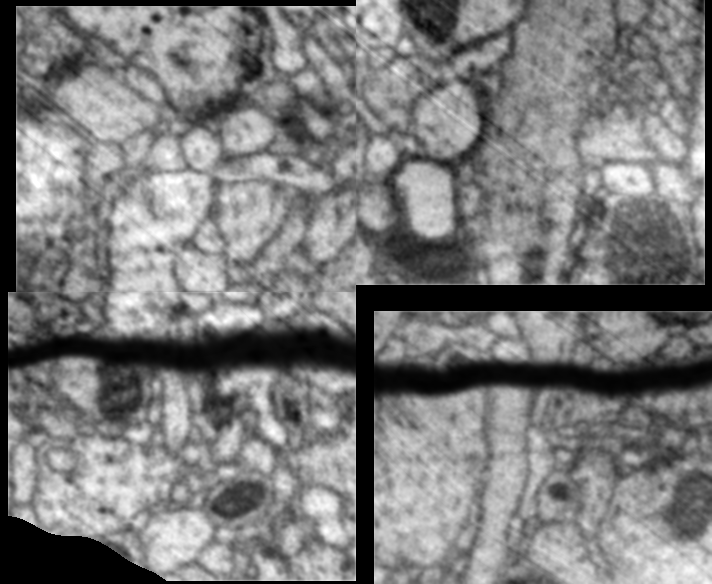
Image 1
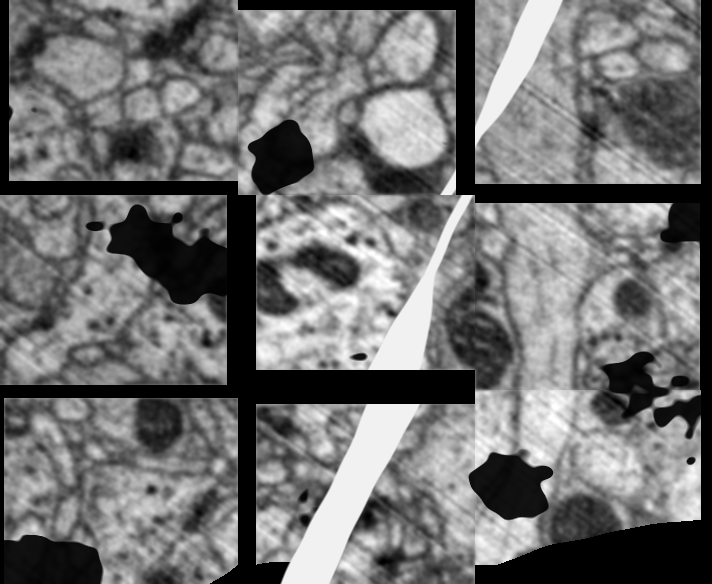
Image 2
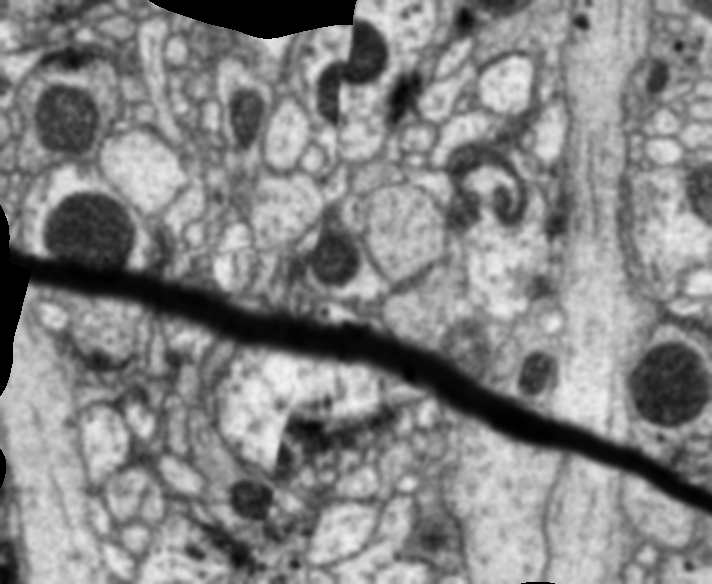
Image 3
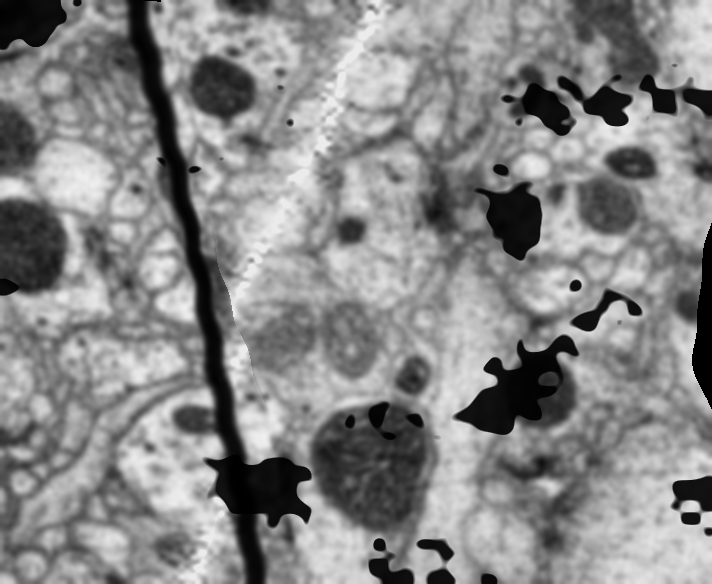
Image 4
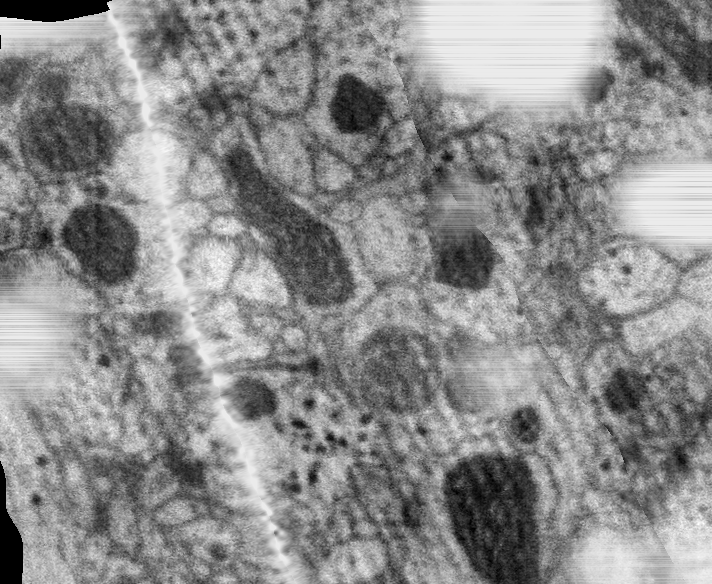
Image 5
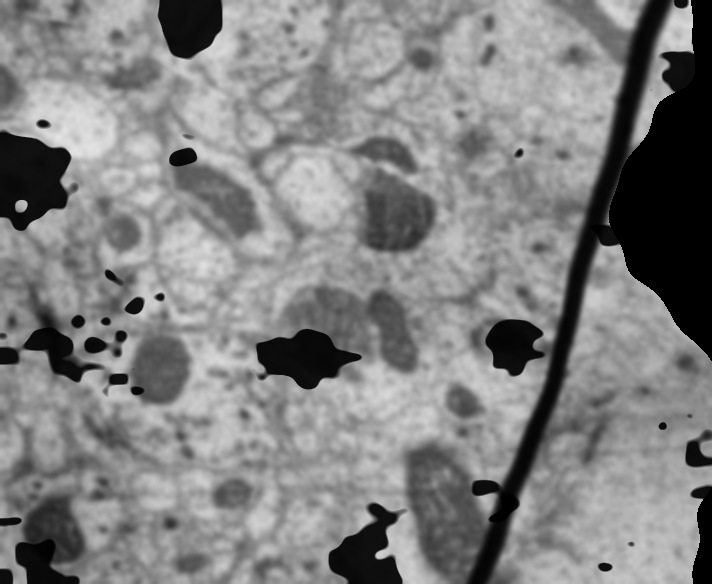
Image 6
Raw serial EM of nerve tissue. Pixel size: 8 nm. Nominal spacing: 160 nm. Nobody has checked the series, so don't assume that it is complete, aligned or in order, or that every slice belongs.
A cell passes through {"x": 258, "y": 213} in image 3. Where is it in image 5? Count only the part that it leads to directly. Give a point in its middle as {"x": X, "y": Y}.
{"x": 290, "y": 149}

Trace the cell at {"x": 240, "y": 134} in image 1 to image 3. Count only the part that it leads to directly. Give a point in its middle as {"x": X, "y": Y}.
{"x": 288, "y": 134}

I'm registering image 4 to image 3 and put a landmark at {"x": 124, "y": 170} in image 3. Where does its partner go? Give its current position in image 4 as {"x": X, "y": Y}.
{"x": 56, "y": 178}

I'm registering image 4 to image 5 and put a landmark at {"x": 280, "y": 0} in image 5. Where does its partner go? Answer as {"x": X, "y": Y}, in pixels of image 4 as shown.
{"x": 160, "y": 31}

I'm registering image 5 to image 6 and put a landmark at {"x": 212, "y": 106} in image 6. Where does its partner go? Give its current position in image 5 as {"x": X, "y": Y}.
{"x": 283, "y": 139}

